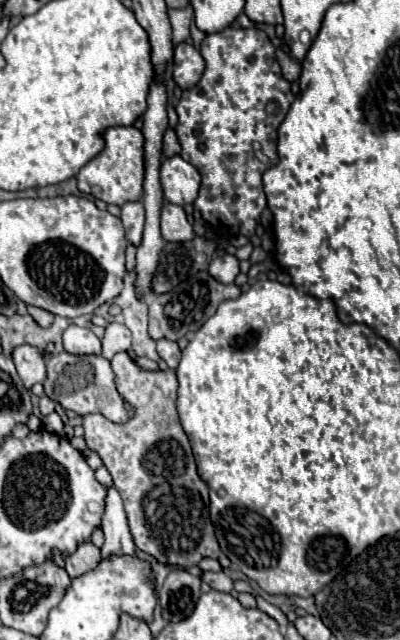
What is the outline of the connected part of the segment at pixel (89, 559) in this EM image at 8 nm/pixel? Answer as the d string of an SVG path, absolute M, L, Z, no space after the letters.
M91 541L79 543L71 555L63 557L65 571L69 573L69 577L79 577L81 573L93 569L93 565L97 565L99 559L101 559L101 551Z

